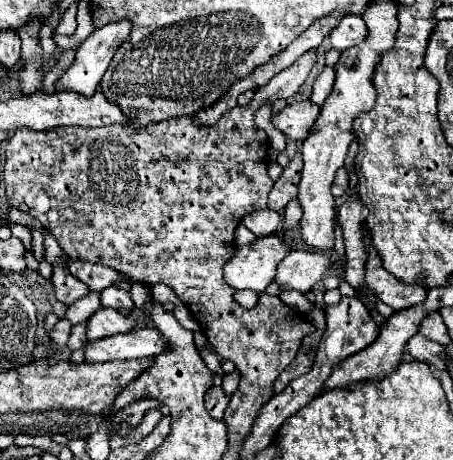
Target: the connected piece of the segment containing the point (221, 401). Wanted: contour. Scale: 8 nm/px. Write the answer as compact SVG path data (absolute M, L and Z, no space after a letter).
M213 388L209 389L205 396L205 408L207 408L207 412L211 414L211 416L217 416L217 418L223 418L223 412L225 412L225 408L227 408L227 404L229 404L229 396L221 390L221 388Z

